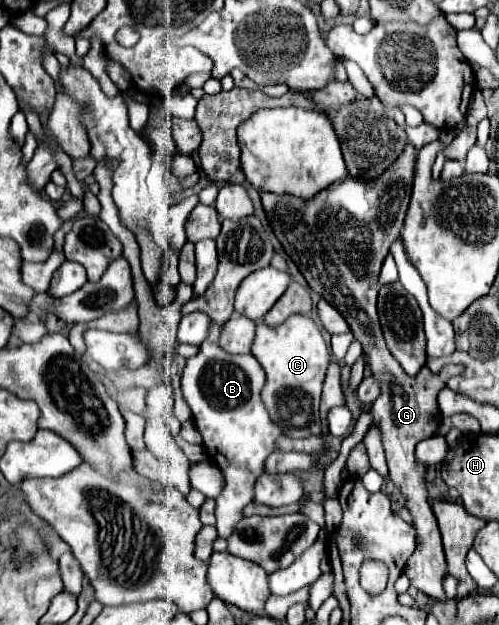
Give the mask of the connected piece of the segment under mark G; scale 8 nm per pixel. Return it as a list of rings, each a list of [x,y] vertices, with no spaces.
[[[408,144],[394,166],[390,166],[390,170],[386,170],[382,178],[374,182],[362,182],[346,176],[344,180],[322,190],[318,196],[314,196],[314,200],[270,192],[260,192],[260,198],[270,226],[274,228],[276,238],[282,242],[286,254],[296,262],[310,288],[344,316],[354,338],[362,342],[372,374],[378,374],[378,378],[382,378],[382,394],[372,404],[370,412],[374,414],[374,422],[380,424],[390,478],[400,488],[406,500],[406,508],[412,514],[412,524],[416,528],[418,540],[414,554],[406,562],[404,574],[410,578],[412,586],[416,586],[424,594],[444,600],[446,596],[442,590],[442,580],[446,576],[446,558],[442,550],[440,530],[432,506],[428,504],[428,466],[416,460],[416,444],[420,440],[432,438],[442,424],[436,396],[446,386],[446,380],[440,374],[432,374],[426,366],[418,372],[418,376],[408,376],[398,366],[394,356],[386,350],[376,314],[378,274],[390,250],[390,244],[400,236],[404,224],[412,194],[416,152],[418,150]]]

